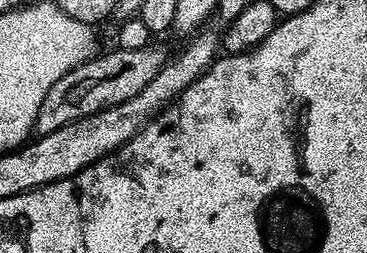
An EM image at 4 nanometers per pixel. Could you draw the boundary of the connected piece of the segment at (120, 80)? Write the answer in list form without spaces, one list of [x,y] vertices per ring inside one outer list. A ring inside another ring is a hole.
[[[119,46],[113,47],[113,52],[105,56],[93,55],[92,59],[72,68],[54,86],[50,86],[50,94],[46,94],[42,106],[38,110],[36,136],[45,136],[70,122],[78,122],[90,114],[98,114],[110,106],[118,106],[126,102],[126,98],[134,98],[142,86],[146,86],[162,70],[166,53],[157,46],[149,46],[142,50],[126,50]]]

